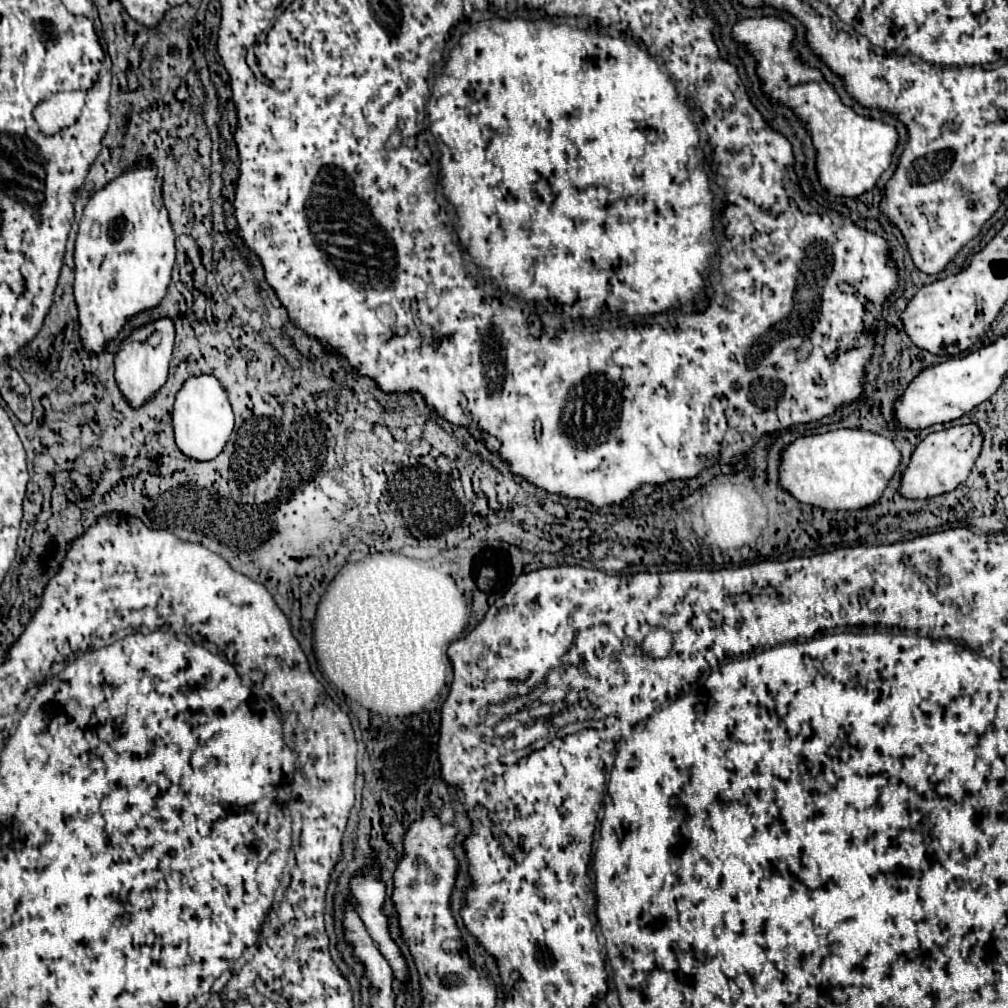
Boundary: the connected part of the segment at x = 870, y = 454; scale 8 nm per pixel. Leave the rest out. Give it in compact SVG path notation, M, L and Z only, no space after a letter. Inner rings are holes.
M838 429L824 435L800 437L782 453L780 485L800 503L816 505L820 509L864 509L880 501L900 459L902 455L892 439L870 431Z

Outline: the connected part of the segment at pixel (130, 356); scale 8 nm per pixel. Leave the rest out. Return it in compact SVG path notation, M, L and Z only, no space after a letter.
M158 319L156 323L150 323L134 331L126 341L122 341L120 351L116 353L114 359L116 383L132 409L146 405L154 397L154 393L158 393L158 389L162 389L162 385L166 383L172 347L174 347L174 323L170 319Z

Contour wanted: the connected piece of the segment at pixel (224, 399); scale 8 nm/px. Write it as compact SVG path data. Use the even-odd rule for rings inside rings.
M212 375L190 377L184 383L184 387L176 395L172 421L174 421L174 437L178 449L194 461L210 461L218 457L218 453L222 453L234 429L234 413L228 395L218 383L218 379Z

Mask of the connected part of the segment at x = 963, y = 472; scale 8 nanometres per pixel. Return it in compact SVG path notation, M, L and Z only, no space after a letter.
M976 423L954 425L948 429L930 433L914 449L910 465L906 473L902 475L902 487L900 487L902 495L908 499L928 499L934 495L954 491L970 475L970 469L974 467L974 461L978 459L978 453L982 451L982 443L984 443L984 435Z

